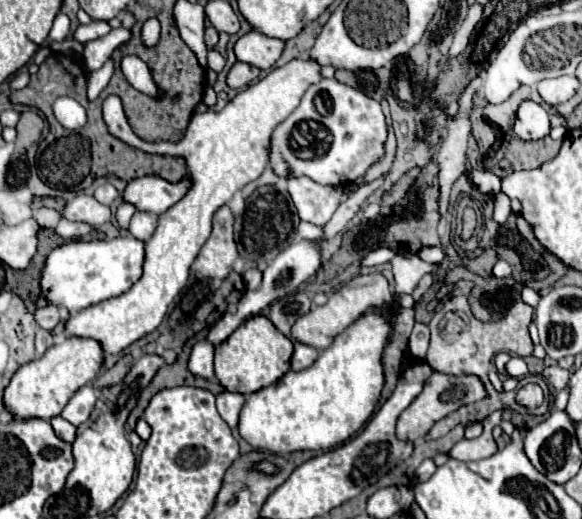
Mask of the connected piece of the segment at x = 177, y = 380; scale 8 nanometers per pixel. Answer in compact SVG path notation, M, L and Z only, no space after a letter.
M180 354L174 364L162 366L162 368L156 372L156 376L152 378L150 386L146 386L146 390L142 390L136 408L134 408L134 410L130 412L130 416L128 416L126 430L128 430L128 432L134 430L136 420L144 414L144 410L146 410L150 398L152 398L156 392L164 390L166 386L182 386L182 384L186 384L186 386L196 386L196 388L206 388L206 390L210 390L210 392L214 392L214 394L220 394L220 392L224 390L220 382L210 382L210 380L204 380L204 378L198 378L198 376L190 374L190 370L188 370L188 354Z

